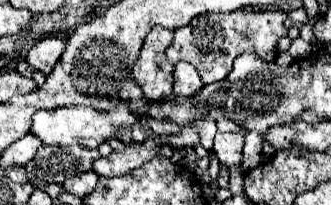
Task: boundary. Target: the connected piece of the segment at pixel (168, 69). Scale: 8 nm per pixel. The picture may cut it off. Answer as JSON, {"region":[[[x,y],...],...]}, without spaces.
{"region":[[[153,27],[145,37],[139,59],[131,71],[133,79],[141,83],[147,99],[163,99],[173,93],[173,63],[165,57],[171,39],[173,31]]]}

